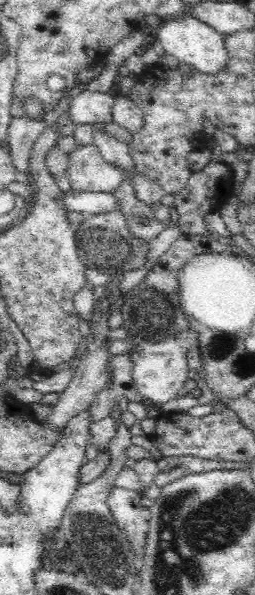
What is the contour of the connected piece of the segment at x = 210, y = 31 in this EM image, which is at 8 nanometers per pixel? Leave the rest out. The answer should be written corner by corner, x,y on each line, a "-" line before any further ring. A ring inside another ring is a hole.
194,16
168,18
166,23
160,24
160,29
156,29
153,38
160,41
166,54
176,57
186,65
192,65
196,71
214,75
227,67
227,51
223,35

